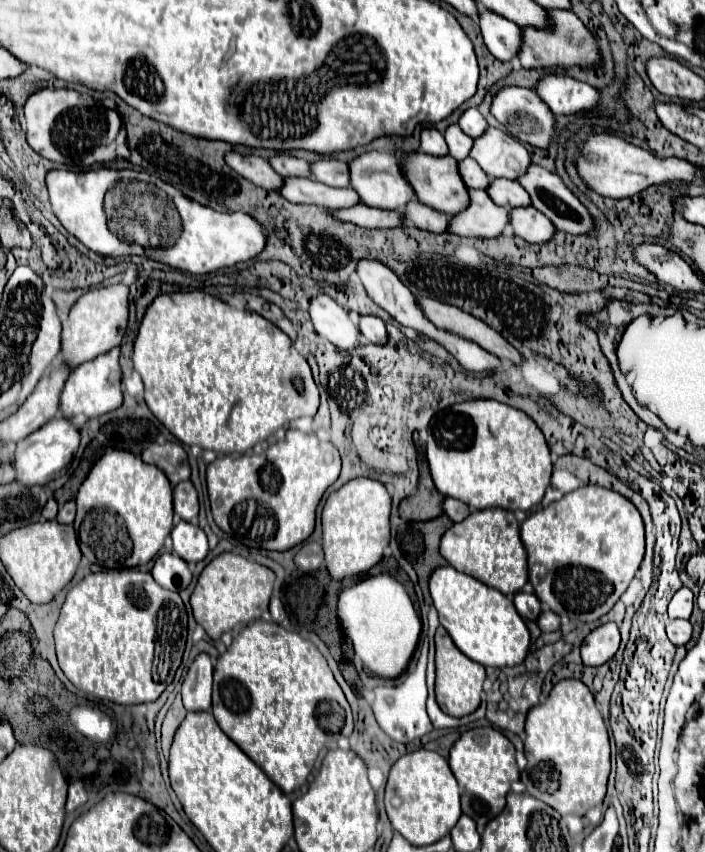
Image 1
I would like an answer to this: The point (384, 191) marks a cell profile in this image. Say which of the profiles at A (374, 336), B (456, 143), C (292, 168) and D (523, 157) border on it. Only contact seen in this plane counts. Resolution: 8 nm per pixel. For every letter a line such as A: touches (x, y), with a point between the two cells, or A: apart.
A: apart
B: apart
C: apart
D: apart

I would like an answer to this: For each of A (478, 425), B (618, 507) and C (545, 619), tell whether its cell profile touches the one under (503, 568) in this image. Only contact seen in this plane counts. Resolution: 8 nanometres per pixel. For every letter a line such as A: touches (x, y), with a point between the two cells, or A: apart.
A: touches (492, 508)
B: touches (525, 550)
C: apart

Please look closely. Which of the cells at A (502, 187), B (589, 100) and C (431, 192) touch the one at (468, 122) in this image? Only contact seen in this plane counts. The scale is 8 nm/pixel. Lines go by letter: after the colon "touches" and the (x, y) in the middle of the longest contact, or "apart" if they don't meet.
A: apart
B: apart
C: apart

